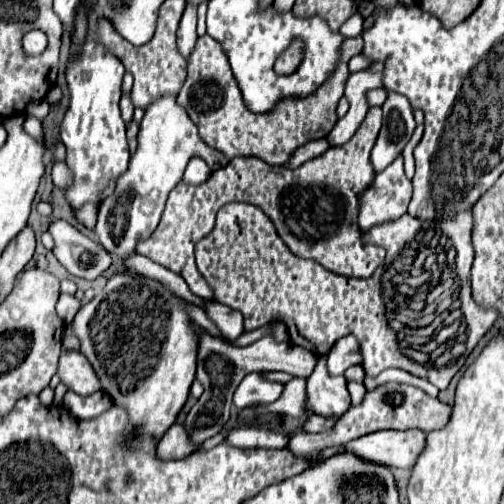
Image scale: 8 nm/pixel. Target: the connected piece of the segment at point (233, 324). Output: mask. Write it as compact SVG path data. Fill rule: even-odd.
M204 299L204 311L206 311L208 319L220 329L220 333L226 339L238 339L244 333L242 315L236 309L222 305L220 301L206 301Z

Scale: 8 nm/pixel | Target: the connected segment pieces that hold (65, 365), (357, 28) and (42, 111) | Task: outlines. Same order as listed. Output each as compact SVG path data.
M76 349L60 351L56 373L60 381L78 395L92 395L94 391L100 391L100 383L94 375L94 369L90 367L90 361Z
M354 13L342 27L340 27L340 33L344 37L358 37L362 33L362 25L364 25L364 17L360 13Z
M42 99L42 101L30 101L28 107L26 107L26 115L28 117L36 117L36 119L44 119L48 115L48 109L50 109L50 105L48 105L46 99Z

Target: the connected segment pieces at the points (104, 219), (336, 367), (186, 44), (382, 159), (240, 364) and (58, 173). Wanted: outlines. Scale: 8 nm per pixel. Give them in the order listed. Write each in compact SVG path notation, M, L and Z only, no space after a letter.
M174 97L158 99L158 103L152 103L140 123L138 151L132 155L130 167L118 181L116 191L106 199L106 203L102 203L98 213L96 233L100 235L100 243L108 253L126 259L136 253L136 245L140 241L148 239L154 233L160 223L168 193L180 183L186 163L194 155L202 157L212 171L228 163L228 159L220 155L220 151L214 151L212 147L202 143L196 125L190 121L186 111L176 105Z
M346 335L326 355L326 369L330 375L342 375L352 365L363 365L363 357L356 339Z
M186 5L186 11L184 11L180 27L178 27L178 53L184 59L188 59L190 53L194 51L196 41L198 41L198 35L196 35L196 11L194 11L194 5Z
M388 91L382 111L384 111L382 129L370 157L376 173L380 173L402 153L402 147L408 143L416 127L410 101L398 93Z
M194 325L194 331L198 335L198 381L202 383L204 393L198 399L198 403L190 409L184 421L184 429L192 443L202 443L208 437L214 437L216 433L220 433L220 429L230 419L232 393L244 375L252 371L258 371L258 373L260 371L284 371L290 375L308 377L314 371L314 365L318 363L318 357L314 353L292 343L276 343L272 337L262 337L248 347L236 347L222 337L210 335L200 325Z
M62 161L52 163L52 181L62 189L66 183L70 183L70 171L66 171L66 165Z

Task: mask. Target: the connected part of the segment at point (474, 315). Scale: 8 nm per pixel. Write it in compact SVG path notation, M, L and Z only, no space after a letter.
M466 281L466 287L464 283L460 283L460 293L458 293L458 301L464 309L464 323L466 323L466 329L464 329L464 337L466 339L482 339L490 329L492 325L496 323L498 319L498 313L494 309L482 309L478 307L472 297L470 297L470 287L468 287L468 281Z

